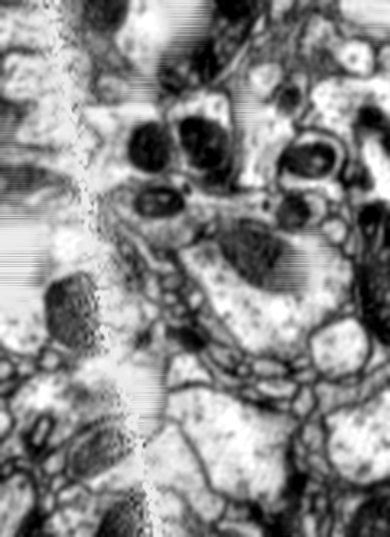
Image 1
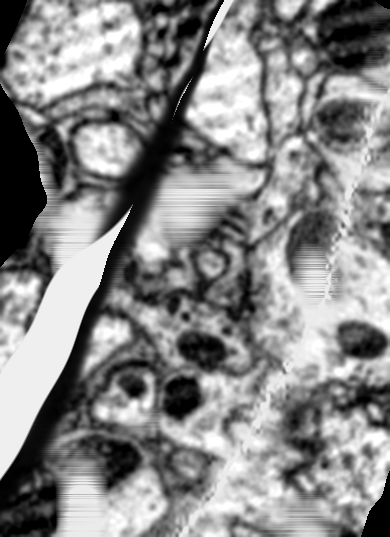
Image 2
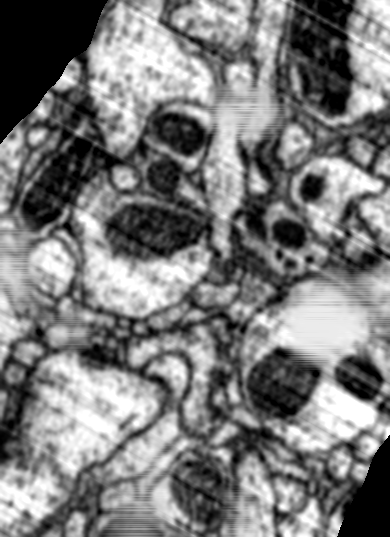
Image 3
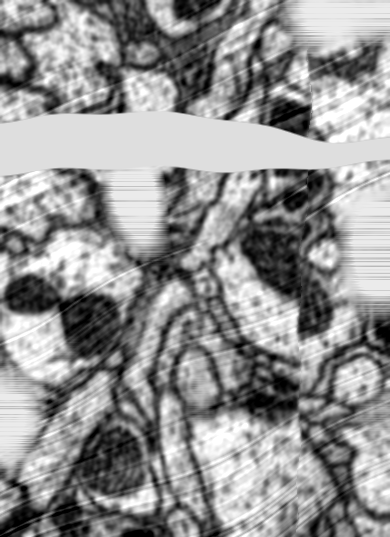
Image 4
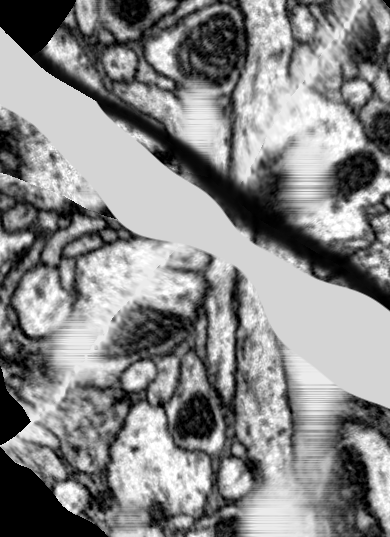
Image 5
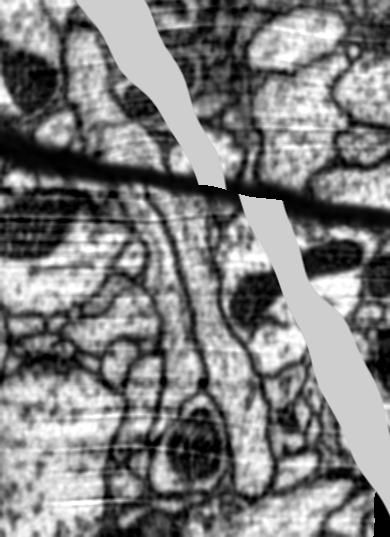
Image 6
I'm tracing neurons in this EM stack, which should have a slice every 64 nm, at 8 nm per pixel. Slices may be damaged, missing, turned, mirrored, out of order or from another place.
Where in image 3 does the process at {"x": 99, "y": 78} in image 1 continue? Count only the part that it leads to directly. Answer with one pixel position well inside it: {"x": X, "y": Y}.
{"x": 364, "y": 152}

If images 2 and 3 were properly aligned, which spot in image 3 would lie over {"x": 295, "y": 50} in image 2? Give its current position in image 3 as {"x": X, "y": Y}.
{"x": 114, "y": 490}

